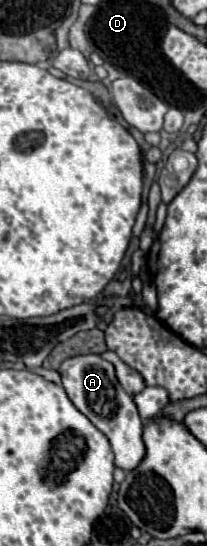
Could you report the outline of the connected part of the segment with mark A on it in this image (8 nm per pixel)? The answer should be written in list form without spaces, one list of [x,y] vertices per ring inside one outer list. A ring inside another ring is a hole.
[[[99,354],[73,356],[59,366],[59,374],[63,378],[63,388],[69,400],[77,406],[79,412],[83,412],[93,422],[97,430],[101,430],[107,436],[115,454],[115,466],[125,472],[135,470],[145,458],[145,444],[141,438],[143,422],[137,414],[133,398],[117,382],[113,364],[103,360]]]

